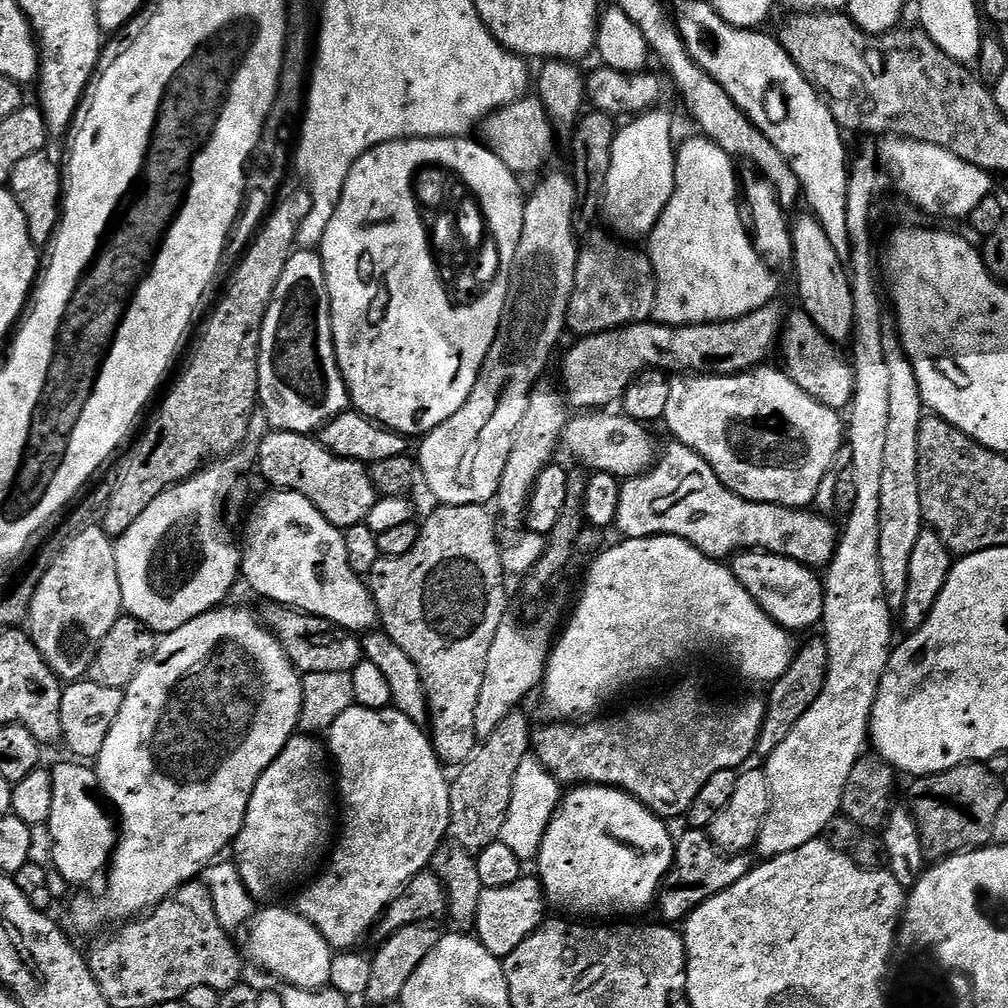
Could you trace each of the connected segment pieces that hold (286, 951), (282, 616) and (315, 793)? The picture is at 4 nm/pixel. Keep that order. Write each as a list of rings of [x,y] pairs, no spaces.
[[[261,907],[247,929],[248,941],[242,944],[243,951],[247,959],[248,956],[252,959],[249,961],[255,967],[276,976],[285,985],[311,990],[323,989],[329,983],[328,969],[334,959],[334,950],[306,917],[288,908]]]
[[[271,602],[263,605],[262,623],[268,631],[273,632],[278,642],[286,650],[292,665],[301,674],[317,672],[334,674],[335,672],[353,672],[364,659],[364,646],[359,635],[340,628],[326,618],[311,616],[295,608],[285,608],[283,604]]]
[[[312,734],[292,736],[290,742],[286,742],[282,754],[278,754],[278,758],[274,758],[272,765],[262,774],[262,778],[258,778],[254,794],[250,794],[244,824],[234,841],[234,863],[246,890],[257,901],[264,902],[262,900],[274,895],[279,888],[292,888],[299,880],[307,881],[325,863],[333,847],[334,837],[338,832],[338,812],[337,809],[336,812],[332,809],[334,776],[329,769],[329,773],[324,769],[324,763],[329,763],[330,756],[325,745],[321,741],[319,744],[316,740],[319,739]]]

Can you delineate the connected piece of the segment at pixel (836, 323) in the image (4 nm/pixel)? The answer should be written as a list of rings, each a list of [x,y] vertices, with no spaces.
[[[811,214],[795,217],[792,224],[792,241],[794,242],[794,277],[796,288],[800,291],[799,307],[826,334],[826,338],[837,346],[853,339],[856,331],[856,314],[854,312],[854,294],[852,278],[846,267],[845,257],[834,250],[830,238],[826,238],[826,230],[816,217]]]

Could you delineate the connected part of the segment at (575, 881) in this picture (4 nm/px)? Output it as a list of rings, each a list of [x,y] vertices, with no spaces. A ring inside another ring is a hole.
[[[576,786],[571,789],[572,792],[563,797],[560,801],[560,807],[556,809],[552,815],[550,826],[546,830],[546,834],[542,838],[542,846],[540,847],[540,855],[538,857],[538,865],[540,864],[540,872],[538,871],[538,879],[540,885],[544,887],[544,895],[547,903],[552,904],[556,908],[561,908],[561,913],[567,914],[572,918],[588,918],[584,916],[636,916],[639,912],[644,912],[648,907],[655,905],[658,900],[660,885],[664,883],[664,877],[672,868],[672,859],[676,853],[676,840],[674,836],[668,833],[668,828],[663,819],[655,816],[649,808],[638,802],[630,793],[624,792],[620,788],[609,788],[607,786]]]

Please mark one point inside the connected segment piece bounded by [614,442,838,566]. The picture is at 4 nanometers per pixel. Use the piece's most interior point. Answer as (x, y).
(681, 496)

